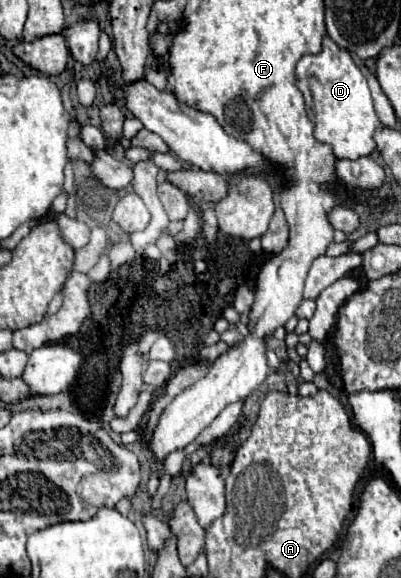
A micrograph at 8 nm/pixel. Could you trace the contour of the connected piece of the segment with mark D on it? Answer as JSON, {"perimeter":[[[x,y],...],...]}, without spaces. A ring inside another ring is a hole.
{"perimeter":[[[329,36],[323,38],[323,50],[319,54],[303,56],[297,62],[297,88],[305,96],[307,114],[315,124],[315,138],[331,144],[337,158],[355,160],[375,150],[373,132],[381,122],[375,114],[367,80],[351,54],[339,48]]]}

